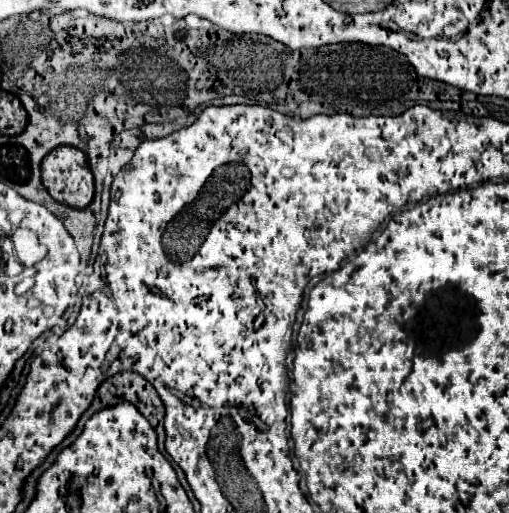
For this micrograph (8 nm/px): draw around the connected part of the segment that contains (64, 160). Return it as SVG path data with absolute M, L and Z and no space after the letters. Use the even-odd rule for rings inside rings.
M58 146L42 160L42 182L54 200L72 208L86 208L94 198L94 176L90 172L86 154L74 146Z

